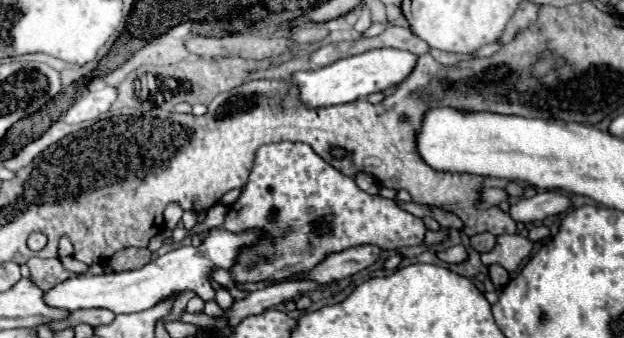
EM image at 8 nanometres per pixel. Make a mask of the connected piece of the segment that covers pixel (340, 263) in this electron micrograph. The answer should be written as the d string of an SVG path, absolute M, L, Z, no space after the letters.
M360 245L360 247L350 247L342 253L328 255L320 265L316 265L310 273L306 275L294 275L292 279L314 279L320 283L330 283L336 279L350 277L370 265L374 265L380 259L382 249L376 245Z

